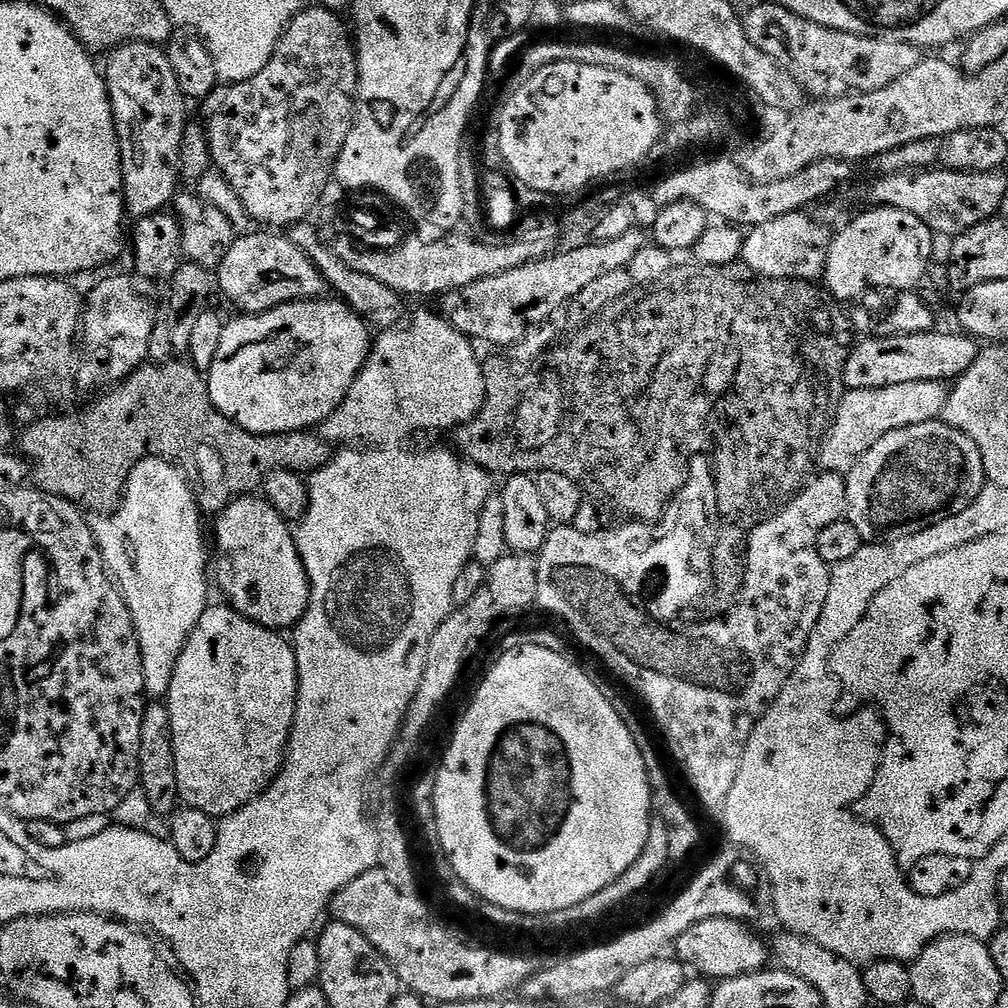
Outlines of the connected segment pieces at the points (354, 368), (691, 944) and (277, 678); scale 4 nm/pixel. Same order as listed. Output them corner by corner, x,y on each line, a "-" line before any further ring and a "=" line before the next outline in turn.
336,298
328,299
294,300
290,304
272,308
269,312
240,314
237,315
237,320
228,320
221,330
221,338
218,340
217,354
214,356
213,364
206,371
208,393
212,399
212,405
226,418
233,420
242,430
253,432
259,436
282,434
283,432
303,432
315,429
323,424
324,419
344,400
350,386
356,381
360,368
366,362
370,347
369,325
361,317
357,316
347,304
=
710,918
706,922
698,922
690,926
674,941
675,959
684,965
685,969
694,971
701,977
712,982
729,980
735,976
744,976
748,972
758,972
769,963
770,952
764,944
751,932
747,923
726,918
=
209,606
204,609
202,618
198,618
198,622
188,635
188,641
184,643
184,648
180,651
166,697
169,714
168,730
173,748
179,799
187,807
202,810
213,818
223,818
236,812
242,806
249,804
255,796
259,796
272,783
280,770
280,765
284,762
284,753
288,746
288,732
292,729
292,718
296,713
296,653
293,652
289,641
285,637
283,640
280,637
283,635
277,634
273,629
264,628
260,624
248,620
245,616
241,616
235,608
223,607

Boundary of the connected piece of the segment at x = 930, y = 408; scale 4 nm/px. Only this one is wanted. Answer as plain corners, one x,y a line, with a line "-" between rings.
939,380
898,382
898,386
854,388
845,391
820,442
819,467
826,472
847,473
849,468
860,461
861,454
870,450
870,446
874,446
878,438
882,438
882,434
890,434
890,430
902,430
906,426
940,420
949,391
949,385

